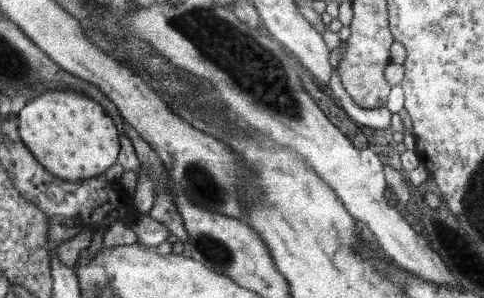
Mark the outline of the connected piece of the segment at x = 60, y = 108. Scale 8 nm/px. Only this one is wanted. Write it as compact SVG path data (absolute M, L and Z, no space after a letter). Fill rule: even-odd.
M55 91L50 93L42 93L38 97L34 97L28 105L16 115L18 118L18 135L23 144L30 149L30 153L36 157L36 161L40 165L44 165L52 175L64 181L80 181L90 179L96 176L102 176L108 167L112 167L118 159L118 151L120 151L119 132L116 125L109 115L104 113L100 103L88 99L82 91Z

